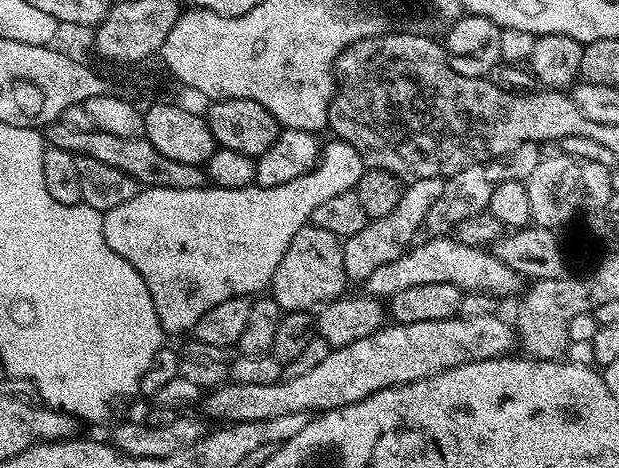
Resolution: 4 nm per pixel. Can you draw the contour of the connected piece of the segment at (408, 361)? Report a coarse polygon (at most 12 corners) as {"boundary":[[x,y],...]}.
{"boundary":[[494,314],[386,324],[304,376],[216,386],[222,424],[335,410],[509,355]]}

